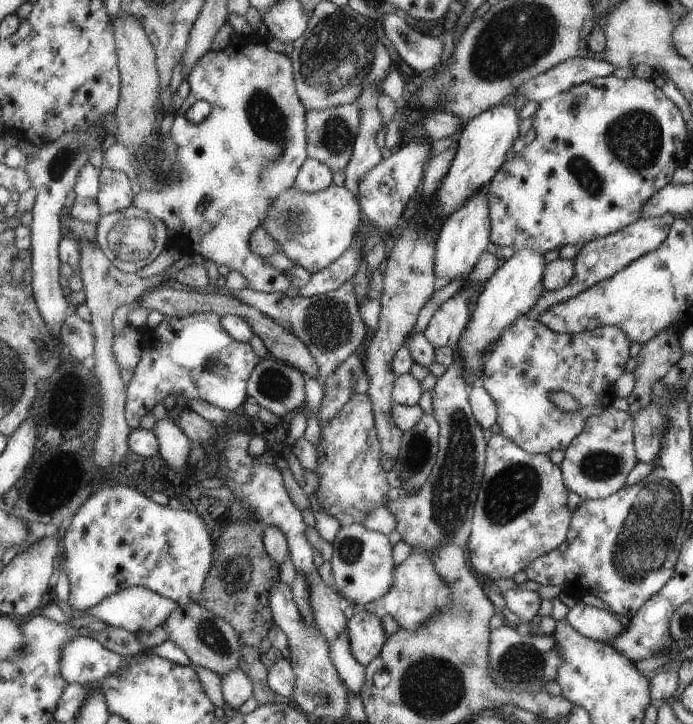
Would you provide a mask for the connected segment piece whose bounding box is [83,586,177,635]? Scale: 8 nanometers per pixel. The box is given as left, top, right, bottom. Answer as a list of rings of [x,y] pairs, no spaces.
[[[132,586],[117,591],[97,603],[95,607],[89,607],[84,612],[85,615],[94,616],[102,620],[107,625],[125,629],[134,635],[146,631],[149,633],[157,627],[161,627],[177,604],[160,593],[153,592],[142,586]]]

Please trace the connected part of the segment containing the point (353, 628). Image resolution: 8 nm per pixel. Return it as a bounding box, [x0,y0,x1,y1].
[347,610,387,668]

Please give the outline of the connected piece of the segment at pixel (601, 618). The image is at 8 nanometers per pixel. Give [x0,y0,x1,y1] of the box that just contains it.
[565,600,623,644]

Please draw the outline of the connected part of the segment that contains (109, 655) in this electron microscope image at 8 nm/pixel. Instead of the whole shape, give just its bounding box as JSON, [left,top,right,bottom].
[58,635,136,685]

